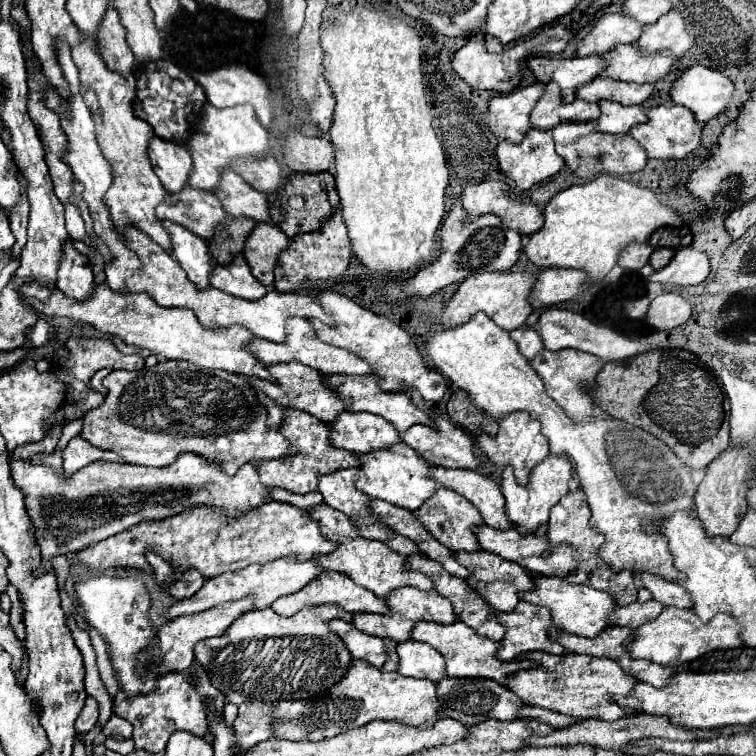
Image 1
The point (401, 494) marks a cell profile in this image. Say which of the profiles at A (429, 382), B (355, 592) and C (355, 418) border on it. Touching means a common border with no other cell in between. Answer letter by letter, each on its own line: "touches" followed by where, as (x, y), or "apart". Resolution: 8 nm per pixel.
A: apart
B: apart
C: touches (380, 450)

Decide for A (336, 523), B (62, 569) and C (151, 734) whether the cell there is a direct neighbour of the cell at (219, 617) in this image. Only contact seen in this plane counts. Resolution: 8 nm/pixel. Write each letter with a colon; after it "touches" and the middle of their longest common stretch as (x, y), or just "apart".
A: apart
B: apart
C: touches (178, 672)

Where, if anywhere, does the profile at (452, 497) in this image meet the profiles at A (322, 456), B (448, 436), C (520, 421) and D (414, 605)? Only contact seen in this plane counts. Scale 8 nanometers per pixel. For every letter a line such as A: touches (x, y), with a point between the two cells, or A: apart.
A: apart
B: apart
C: apart
D: apart

